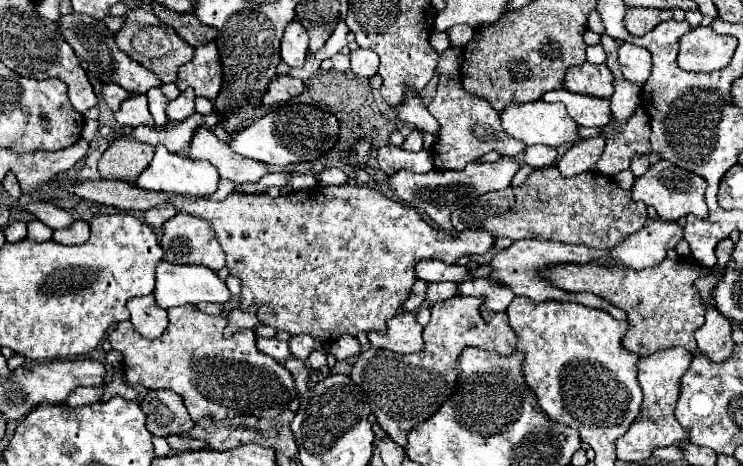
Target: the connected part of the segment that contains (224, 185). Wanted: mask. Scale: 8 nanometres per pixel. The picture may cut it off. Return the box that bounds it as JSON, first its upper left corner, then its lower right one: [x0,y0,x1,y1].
[205,180,235,200]

